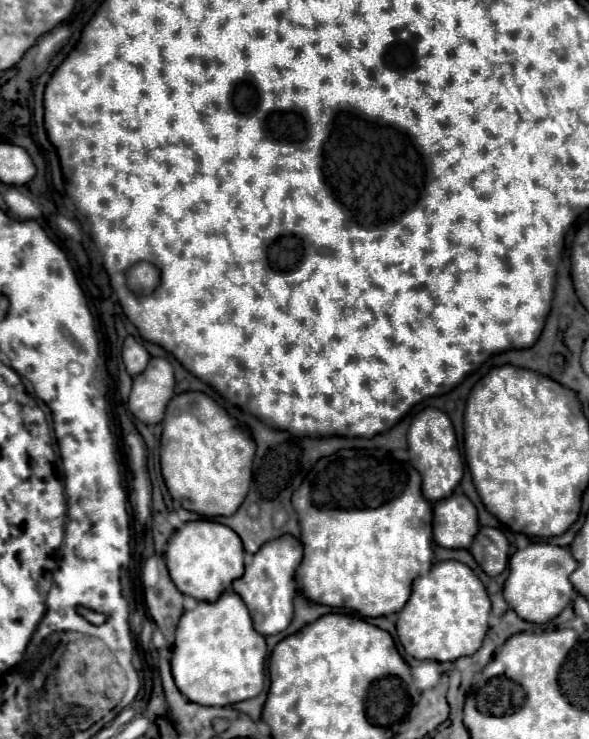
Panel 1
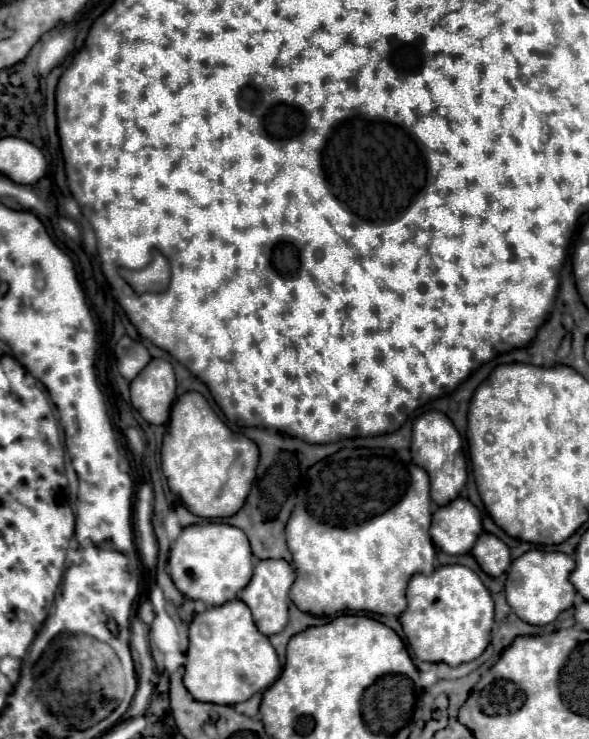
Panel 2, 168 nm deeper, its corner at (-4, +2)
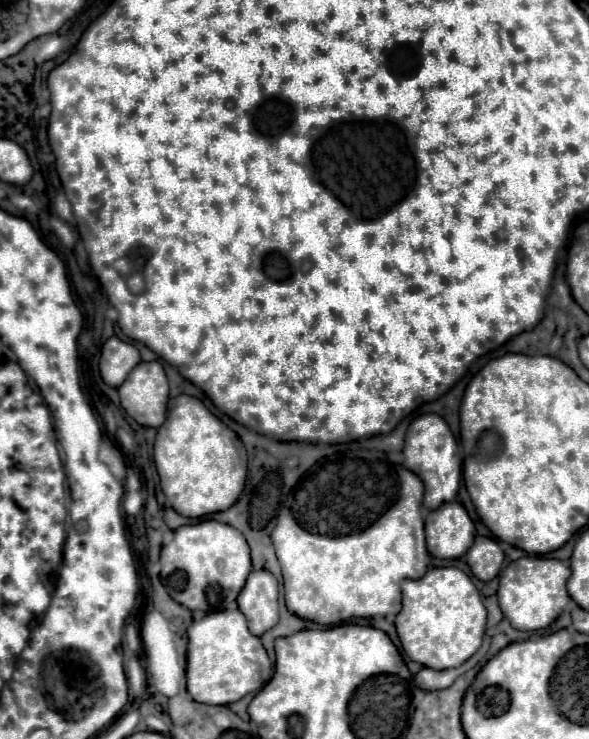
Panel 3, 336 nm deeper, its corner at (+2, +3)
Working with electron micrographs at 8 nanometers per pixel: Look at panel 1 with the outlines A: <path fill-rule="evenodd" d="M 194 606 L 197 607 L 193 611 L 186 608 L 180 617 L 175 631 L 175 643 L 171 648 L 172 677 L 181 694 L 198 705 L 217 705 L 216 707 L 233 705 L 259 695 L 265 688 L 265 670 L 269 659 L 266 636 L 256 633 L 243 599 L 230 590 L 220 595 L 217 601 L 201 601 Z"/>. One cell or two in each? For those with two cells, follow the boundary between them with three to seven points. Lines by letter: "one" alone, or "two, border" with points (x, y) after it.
A: one

